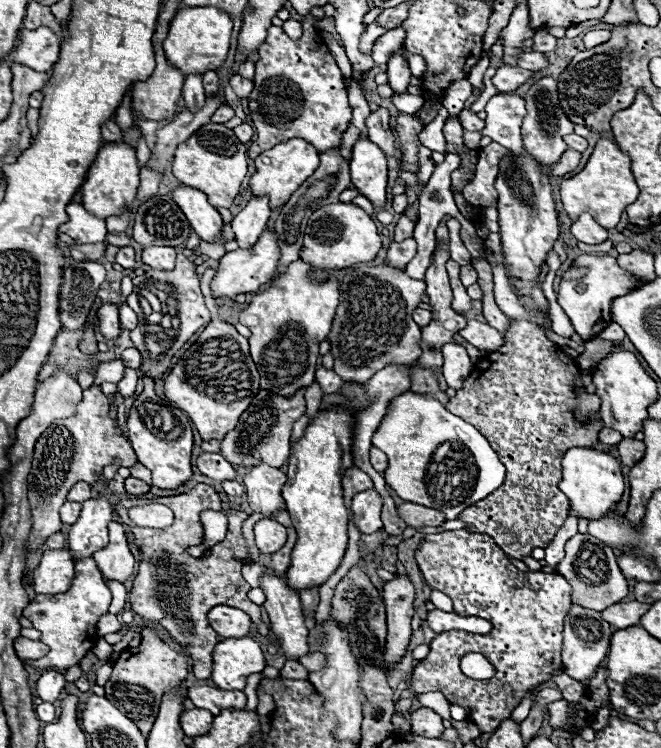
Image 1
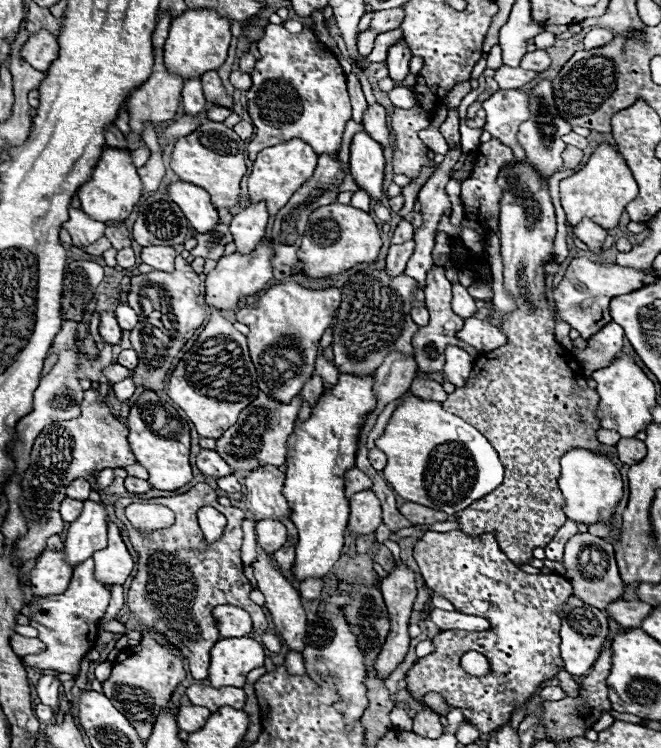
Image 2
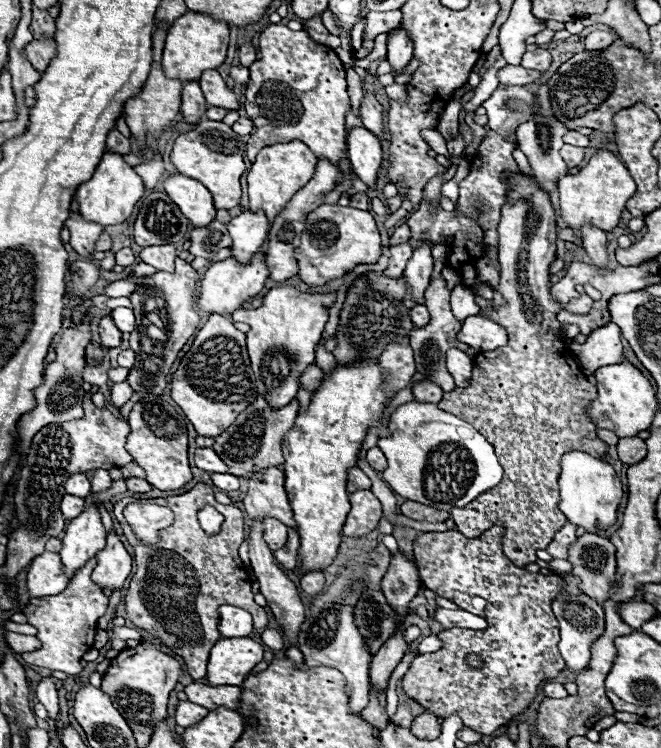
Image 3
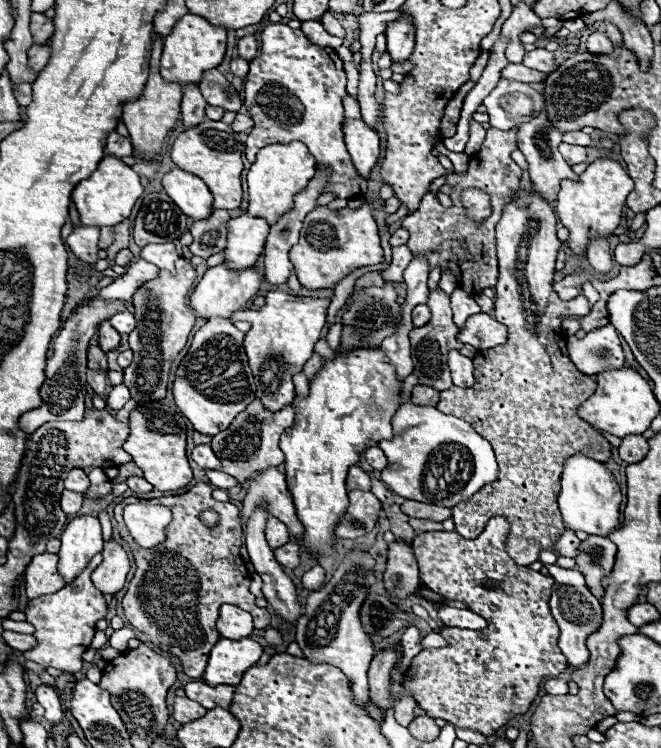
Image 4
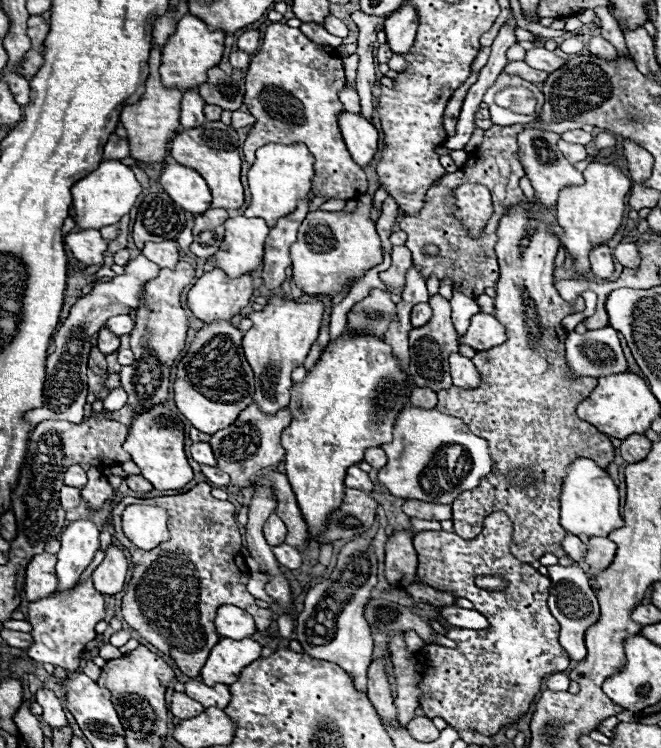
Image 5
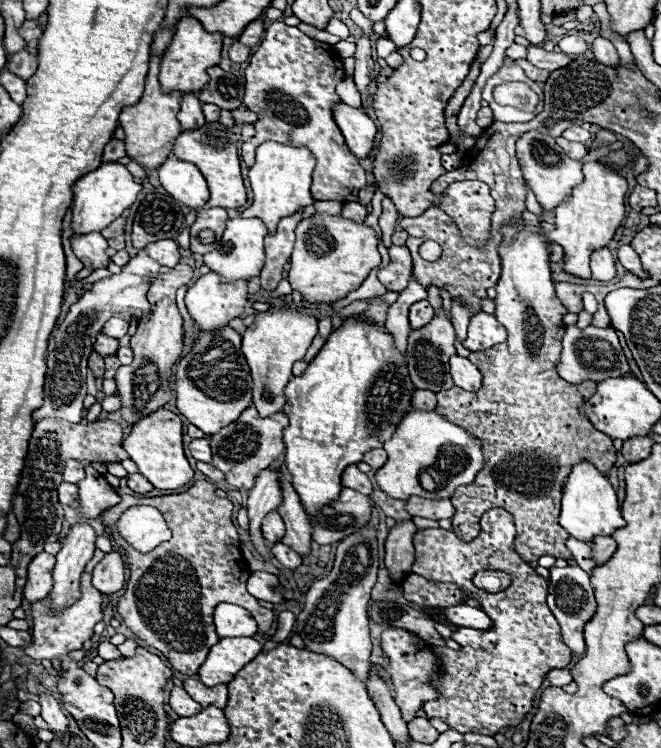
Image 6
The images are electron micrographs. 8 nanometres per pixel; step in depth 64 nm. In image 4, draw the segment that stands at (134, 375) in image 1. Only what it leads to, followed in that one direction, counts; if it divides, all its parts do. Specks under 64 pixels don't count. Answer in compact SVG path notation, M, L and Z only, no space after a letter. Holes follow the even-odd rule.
M120 384L120 386L114 386L110 390L108 400L106 400L106 406L112 408L112 410L120 410L128 400L130 400L130 392L128 392L128 388L124 384Z

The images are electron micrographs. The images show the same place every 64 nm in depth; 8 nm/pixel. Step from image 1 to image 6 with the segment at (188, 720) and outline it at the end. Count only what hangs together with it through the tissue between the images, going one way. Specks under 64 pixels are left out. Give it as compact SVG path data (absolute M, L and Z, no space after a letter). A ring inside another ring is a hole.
M174 686L172 688L172 692L170 692L170 702L168 702L172 708L174 708L174 712L178 714L178 716L192 716L192 714L198 714L200 710L202 710L202 706L198 704L198 702L194 702L186 692L184 692L184 688L180 688L180 686Z

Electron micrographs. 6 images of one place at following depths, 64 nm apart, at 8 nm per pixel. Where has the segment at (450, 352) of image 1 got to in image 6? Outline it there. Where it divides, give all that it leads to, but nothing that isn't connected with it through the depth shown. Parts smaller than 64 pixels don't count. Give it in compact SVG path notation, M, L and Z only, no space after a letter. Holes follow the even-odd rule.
M450 356L450 374L454 378L454 384L464 390L480 390L482 386L482 376L468 358Z

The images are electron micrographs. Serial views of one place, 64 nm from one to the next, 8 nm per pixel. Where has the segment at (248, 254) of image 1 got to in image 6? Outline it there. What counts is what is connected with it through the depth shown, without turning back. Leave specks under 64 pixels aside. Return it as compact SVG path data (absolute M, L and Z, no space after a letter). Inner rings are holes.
M208 272L188 288L186 308L202 332L208 332L208 328L224 328L224 324L244 312L248 300L246 288L246 280L222 284L220 276Z

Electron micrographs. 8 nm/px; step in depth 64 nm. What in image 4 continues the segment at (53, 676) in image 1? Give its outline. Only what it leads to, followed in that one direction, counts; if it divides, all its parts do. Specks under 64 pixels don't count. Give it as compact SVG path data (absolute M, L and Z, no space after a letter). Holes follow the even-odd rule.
M46 684L38 686L34 694L36 694L38 704L42 704L44 710L46 710L44 718L46 718L48 722L52 722L52 724L60 724L60 722L64 720L64 714L62 714L62 704L60 704L58 694L56 694L50 686L46 686Z

